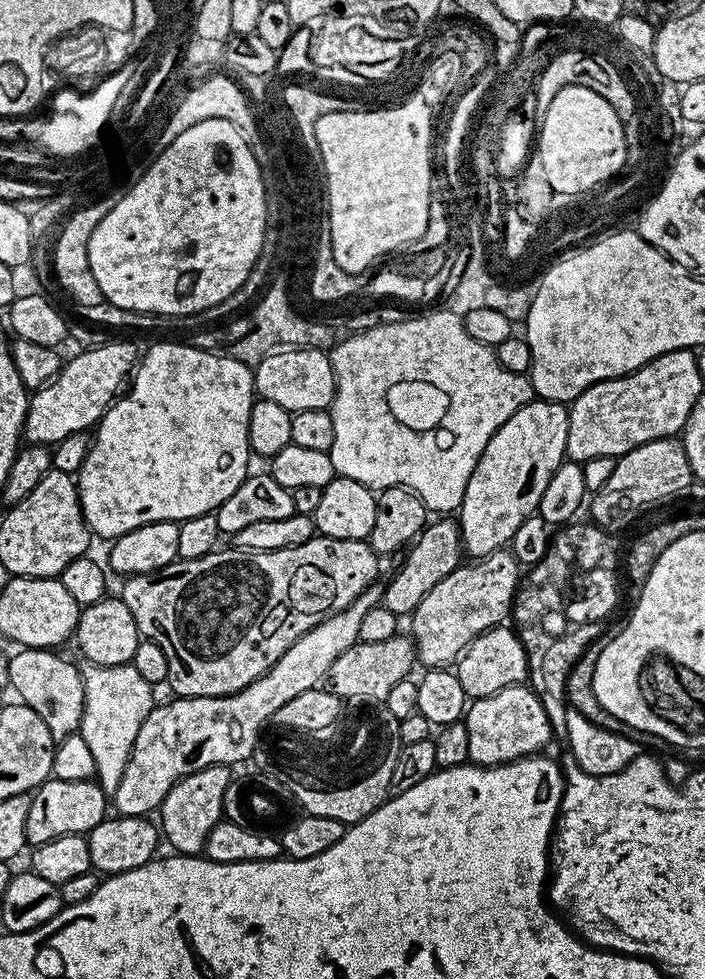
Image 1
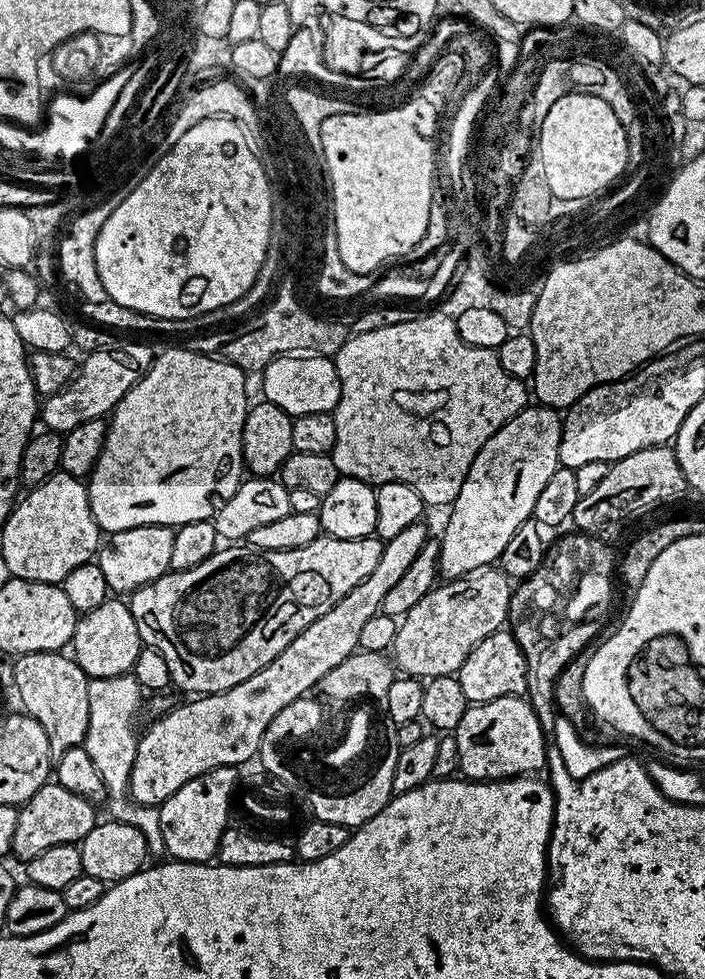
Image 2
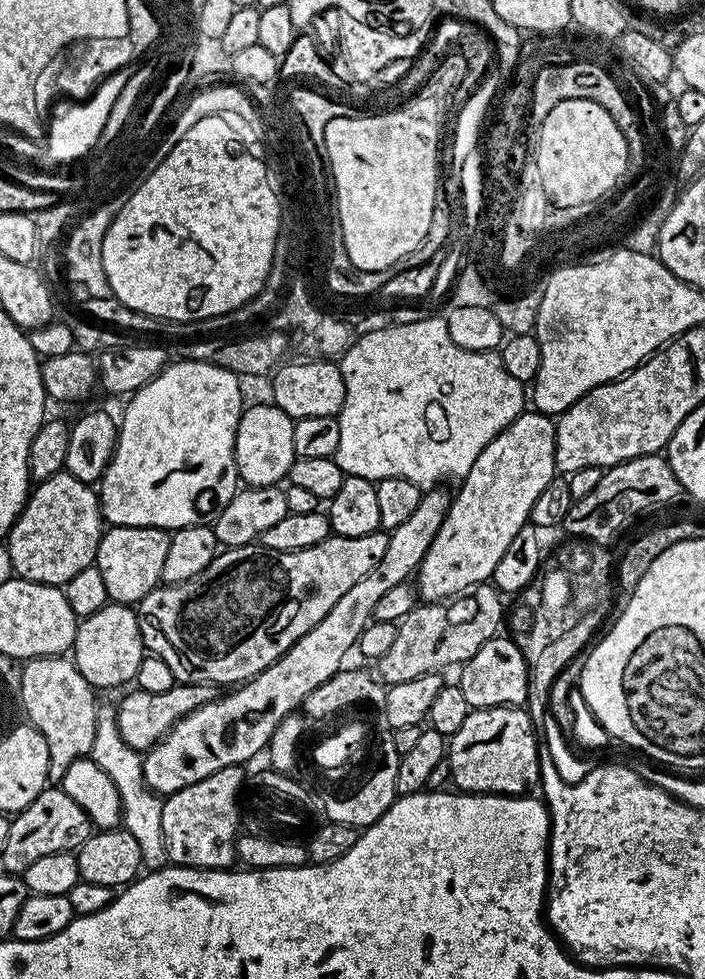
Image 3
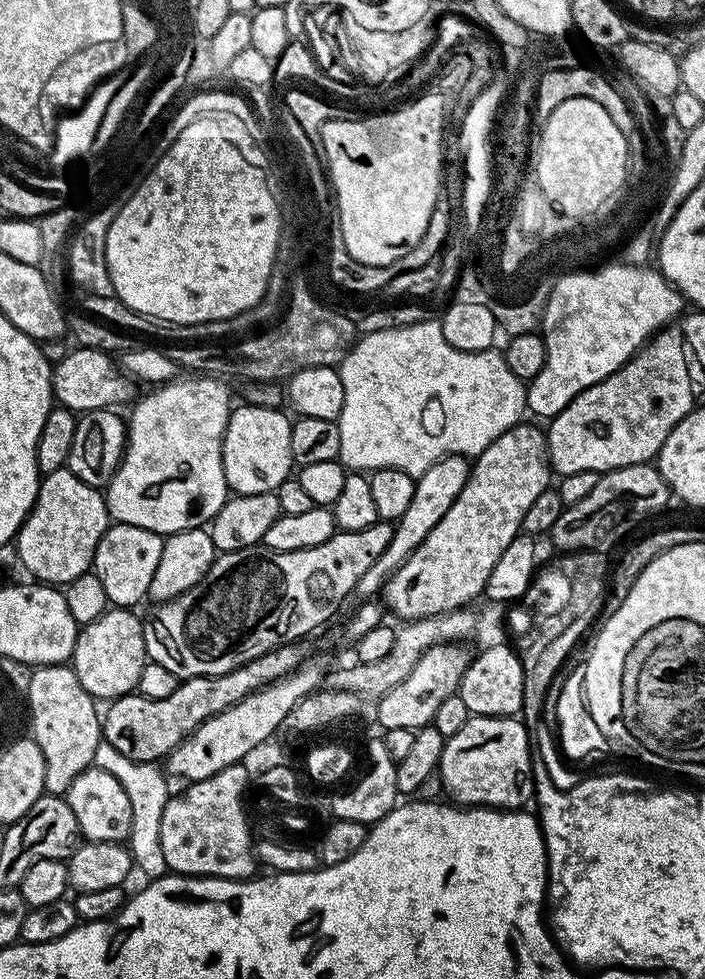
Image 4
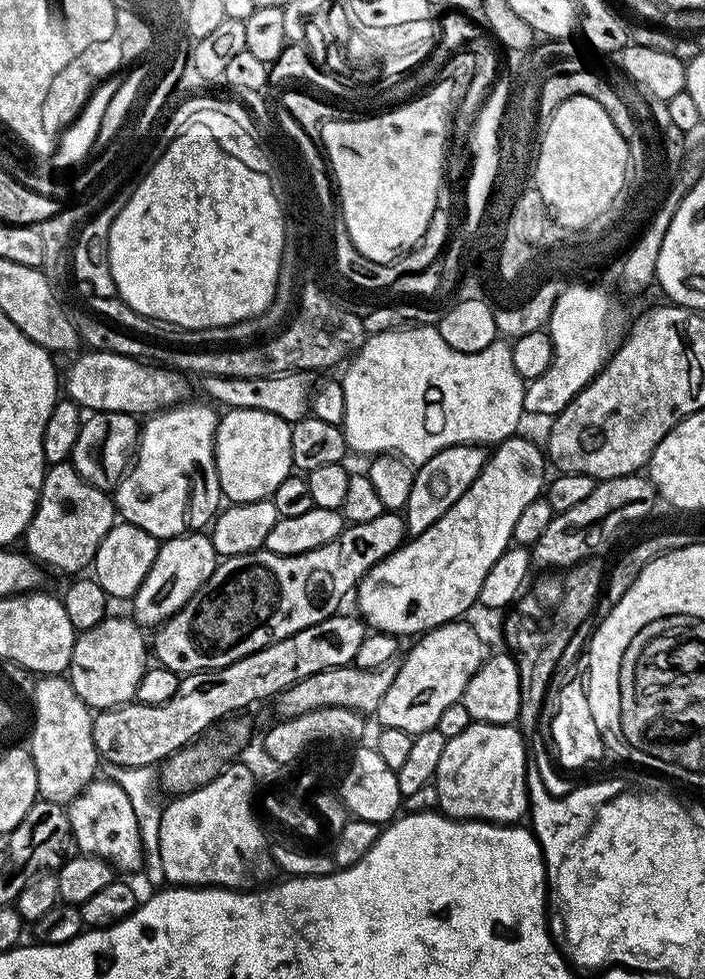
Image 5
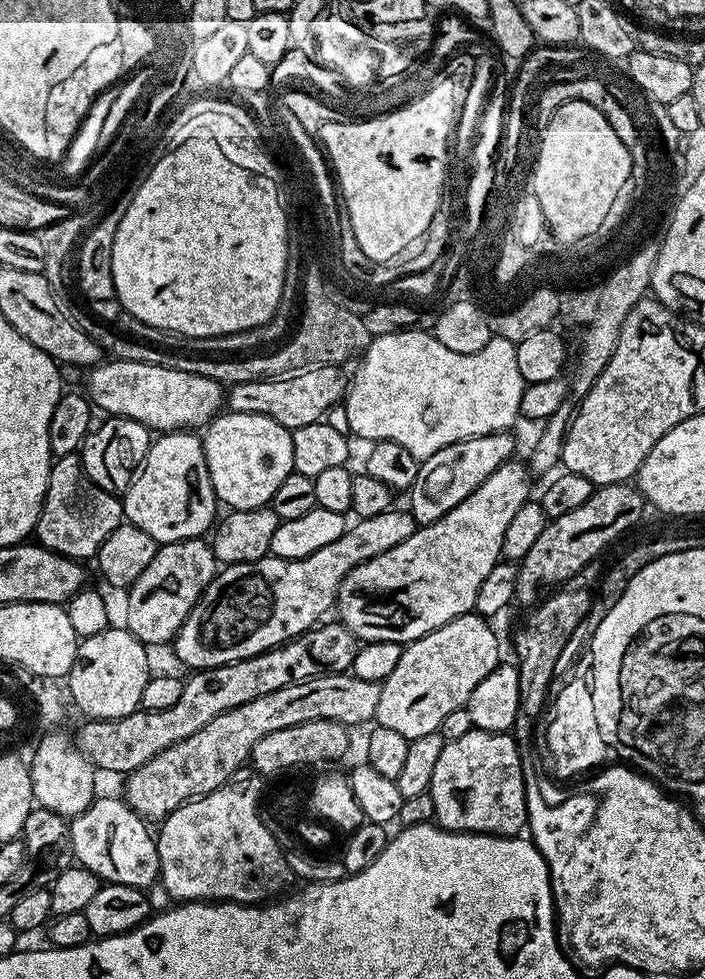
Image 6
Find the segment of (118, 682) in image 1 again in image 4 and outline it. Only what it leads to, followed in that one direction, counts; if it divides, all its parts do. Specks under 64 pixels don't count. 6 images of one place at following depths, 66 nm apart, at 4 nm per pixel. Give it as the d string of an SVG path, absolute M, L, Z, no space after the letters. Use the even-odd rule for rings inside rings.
M103 740L100 742L98 750L95 751L93 767L113 774L114 778L122 783L122 788L130 799L131 834L128 839L128 849L132 854L135 867L139 872L141 870L147 879L156 879L167 875L168 867L162 851L161 822L170 789L164 778L163 769L157 763L136 763L132 759L126 758L124 754L119 754L118 750Z

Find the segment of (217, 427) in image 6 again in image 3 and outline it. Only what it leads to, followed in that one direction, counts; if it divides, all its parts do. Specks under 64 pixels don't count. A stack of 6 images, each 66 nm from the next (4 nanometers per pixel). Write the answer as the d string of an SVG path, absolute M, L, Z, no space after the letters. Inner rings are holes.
M249 403L240 415L234 438L234 458L237 477L247 487L279 485L285 479L290 466L298 459L294 450L294 421L276 404Z

